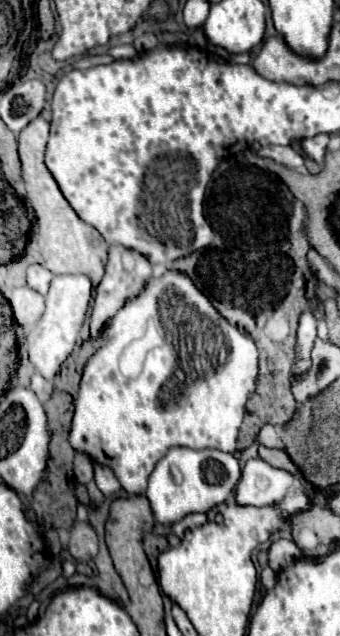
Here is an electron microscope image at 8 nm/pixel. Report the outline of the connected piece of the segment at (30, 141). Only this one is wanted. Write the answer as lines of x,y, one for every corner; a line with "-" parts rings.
44,108
36,120
32,120
18,136
18,154
22,162
22,178
26,182
26,202
34,210
36,228
38,228
38,244
40,254
44,258
44,266
52,274
86,274
96,286
102,280
102,272
108,260
108,244
100,236
100,232
78,218
78,214
70,208
66,198
62,196
56,180
48,172
44,164
44,150
48,140
50,126
50,108

